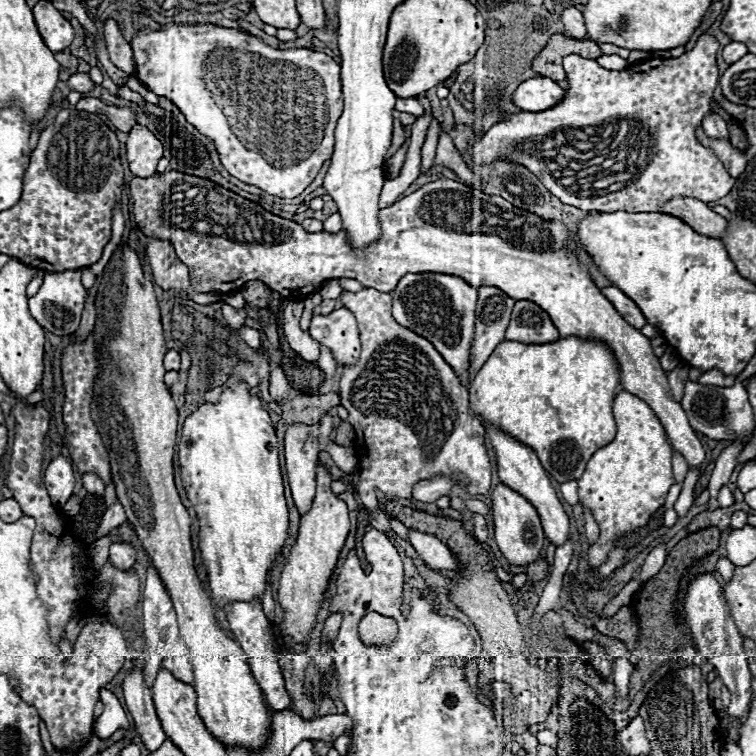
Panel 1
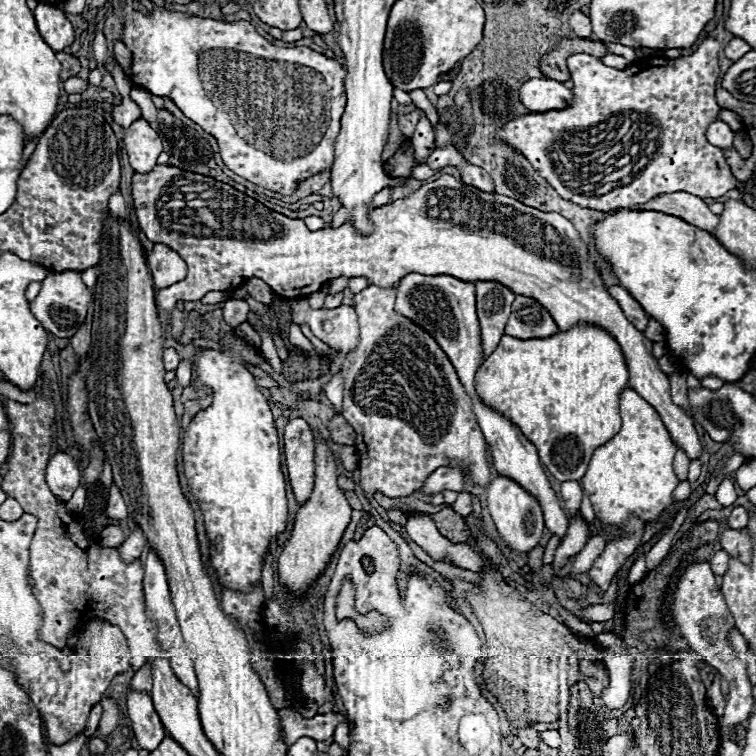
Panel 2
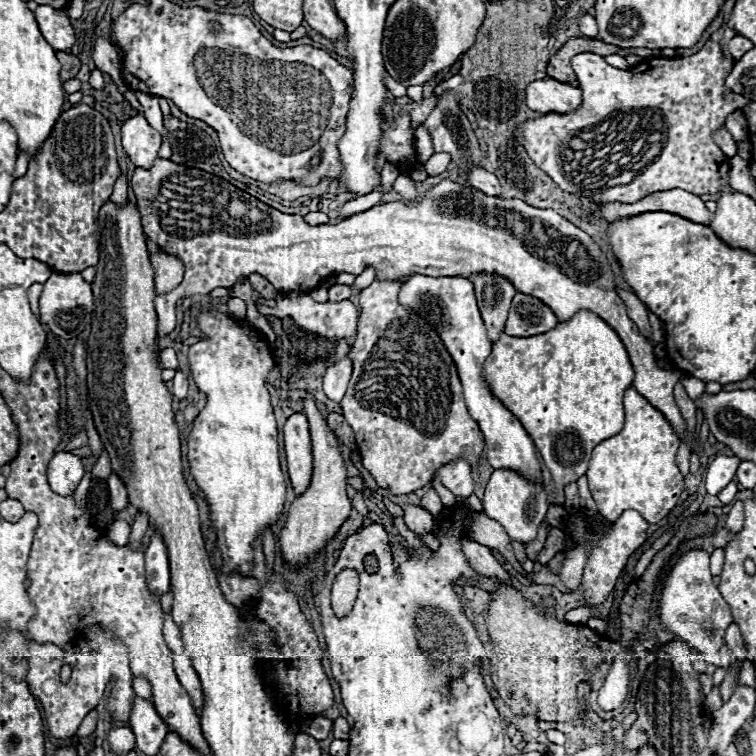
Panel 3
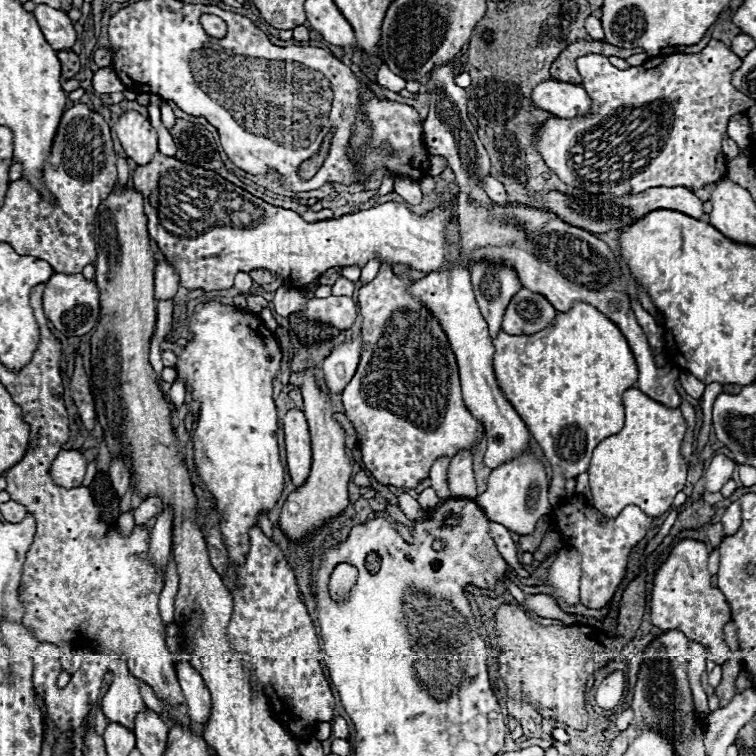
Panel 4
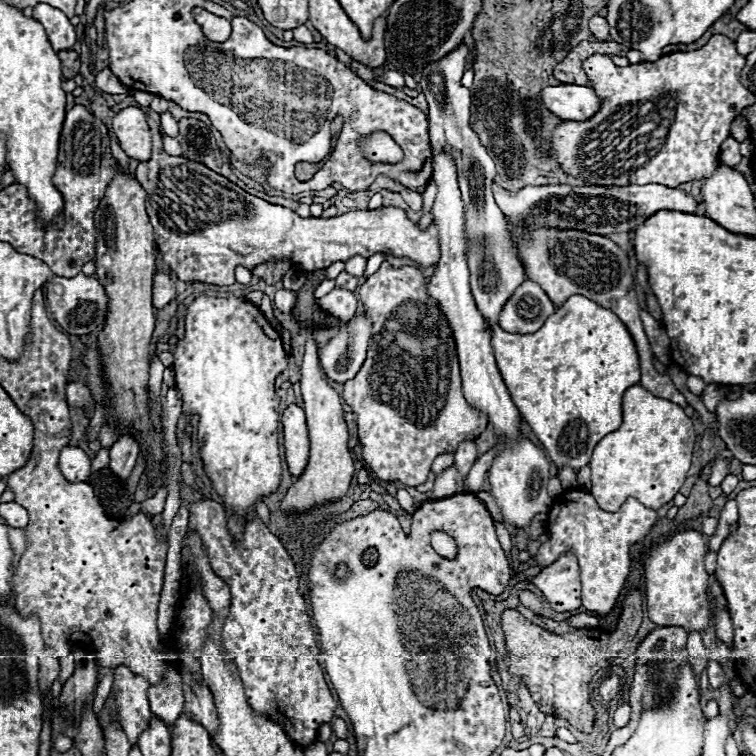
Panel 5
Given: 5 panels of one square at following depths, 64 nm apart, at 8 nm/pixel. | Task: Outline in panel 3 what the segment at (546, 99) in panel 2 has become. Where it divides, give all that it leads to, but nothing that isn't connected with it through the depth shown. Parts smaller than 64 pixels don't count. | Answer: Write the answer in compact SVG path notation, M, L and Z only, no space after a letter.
M544 78L544 80L534 80L528 84L526 104L534 112L542 112L542 114L572 112L582 104L582 96L580 96L580 90L570 84Z

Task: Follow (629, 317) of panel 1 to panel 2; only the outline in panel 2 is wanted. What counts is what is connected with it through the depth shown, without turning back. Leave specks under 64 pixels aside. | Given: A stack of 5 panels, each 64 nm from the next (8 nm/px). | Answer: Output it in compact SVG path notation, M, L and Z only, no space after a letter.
M612 286L612 288L608 288L608 292L610 292L612 298L618 300L618 304L620 304L620 308L622 308L622 312L626 314L626 318L628 318L640 332L644 332L644 328L646 328L646 324L648 324L648 316L646 316L646 312L640 308L640 304L638 304L624 288L620 288L620 286Z

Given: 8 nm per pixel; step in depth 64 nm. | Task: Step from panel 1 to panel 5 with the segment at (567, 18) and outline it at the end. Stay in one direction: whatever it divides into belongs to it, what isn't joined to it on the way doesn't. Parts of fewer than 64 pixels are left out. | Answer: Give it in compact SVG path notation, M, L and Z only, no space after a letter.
M594 16L590 18L590 32L598 38L598 40L608 40L608 22L602 16Z

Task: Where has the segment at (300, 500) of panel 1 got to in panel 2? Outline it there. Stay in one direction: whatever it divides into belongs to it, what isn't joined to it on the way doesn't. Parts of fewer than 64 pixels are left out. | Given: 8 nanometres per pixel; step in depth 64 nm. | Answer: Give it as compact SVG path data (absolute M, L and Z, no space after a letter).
M294 418L284 430L284 454L288 478L298 504L304 504L314 490L314 432L306 420Z

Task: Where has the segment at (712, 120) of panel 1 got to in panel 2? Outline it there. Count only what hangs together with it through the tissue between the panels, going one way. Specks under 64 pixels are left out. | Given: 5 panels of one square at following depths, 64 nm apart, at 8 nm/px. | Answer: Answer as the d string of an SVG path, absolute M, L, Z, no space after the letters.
M714 120L708 128L706 128L706 138L710 144L718 146L718 148L732 148L732 138L734 132L730 130L730 126L722 120Z

